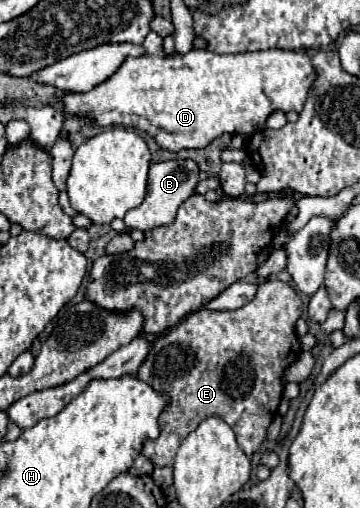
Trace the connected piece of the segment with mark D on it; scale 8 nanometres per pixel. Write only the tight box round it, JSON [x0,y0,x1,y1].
[65,33,317,151]

